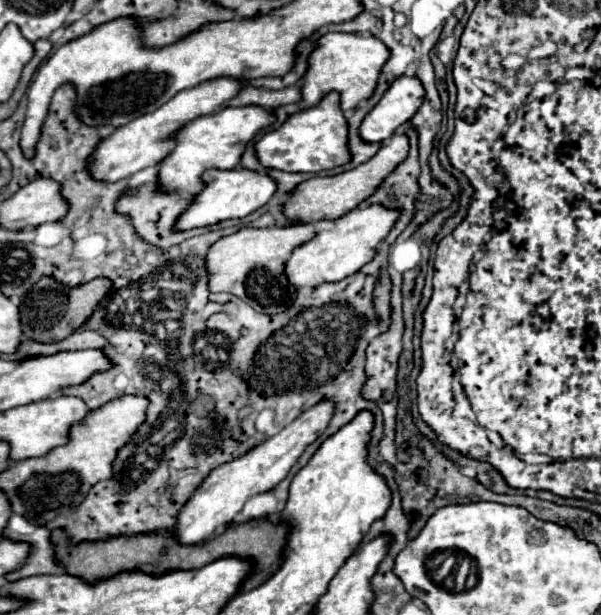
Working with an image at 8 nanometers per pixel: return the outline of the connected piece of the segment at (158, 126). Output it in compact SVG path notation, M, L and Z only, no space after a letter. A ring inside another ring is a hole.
M229 76L213 78L213 80L207 80L207 82L201 82L195 88L187 88L187 90L179 92L167 104L163 104L161 108L157 108L155 112L143 114L143 116L131 120L129 124L125 124L121 128L115 128L113 134L107 136L97 146L95 154L91 156L91 172L99 180L117 182L117 180L133 176L135 172L139 172L139 170L143 170L147 166L159 164L177 146L175 136L177 136L177 132L181 128L185 128L195 118L213 114L213 110L217 110L221 104L225 104L227 100L231 100L233 96L237 96L239 92L241 92L241 80L229 78Z

